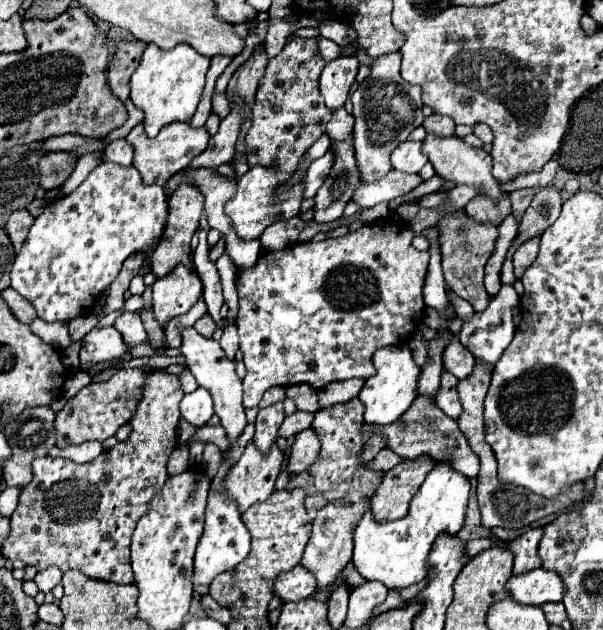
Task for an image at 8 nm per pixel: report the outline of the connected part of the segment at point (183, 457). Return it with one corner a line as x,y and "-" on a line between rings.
180,443
178,449
170,455
168,473
170,475
178,475
178,473
184,473
186,469
188,469
188,447
184,443

